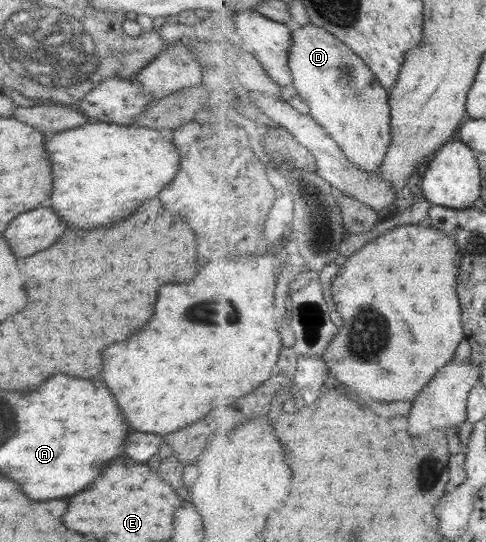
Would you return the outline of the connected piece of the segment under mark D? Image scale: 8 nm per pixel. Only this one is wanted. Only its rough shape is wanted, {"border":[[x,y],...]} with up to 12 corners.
{"border":[[293,28],[292,89],[351,163],[380,173],[391,99],[343,40]]}

